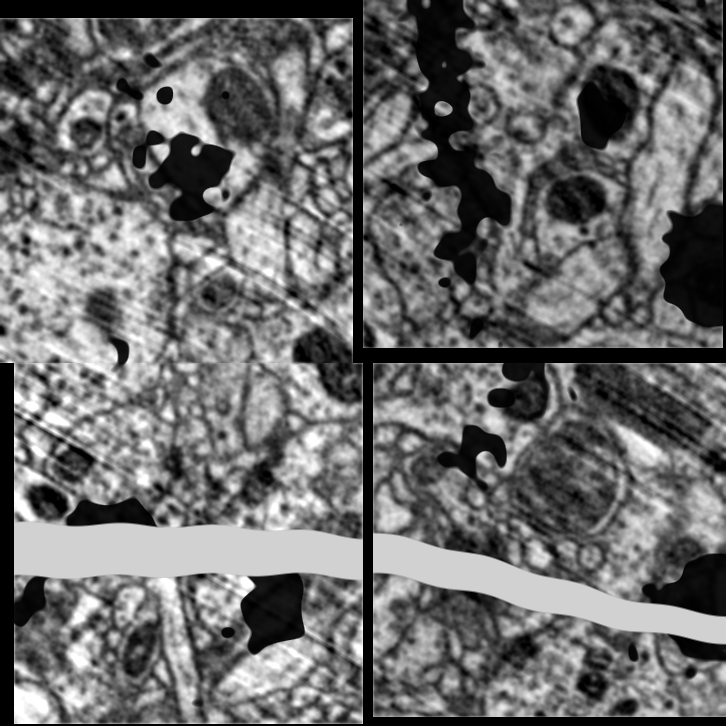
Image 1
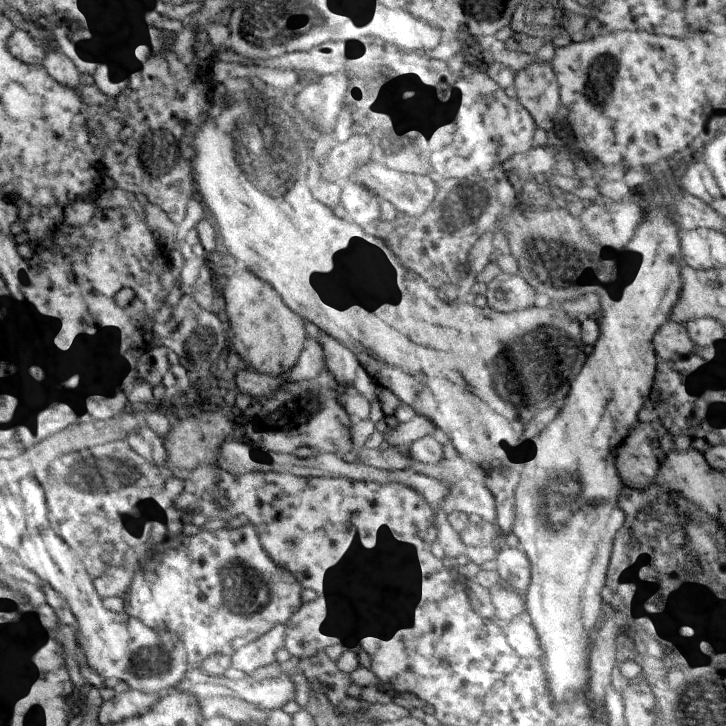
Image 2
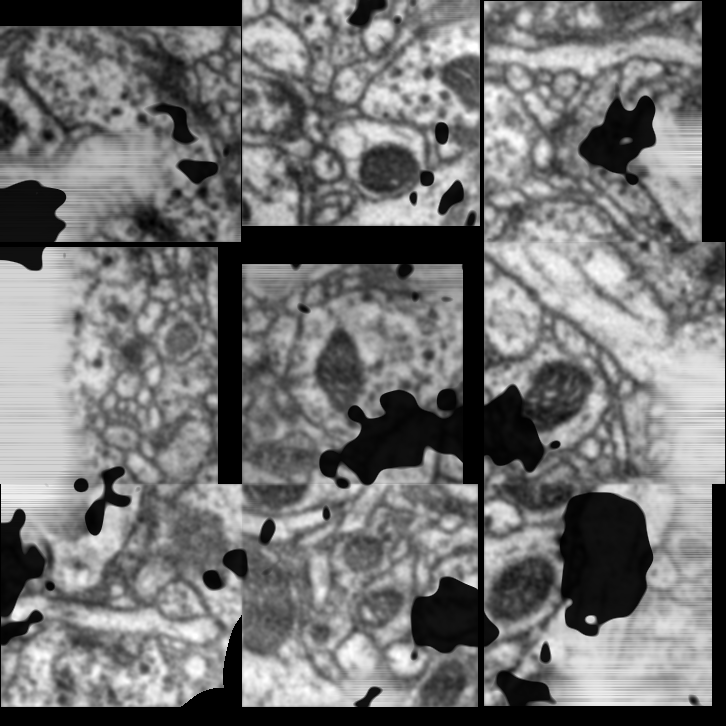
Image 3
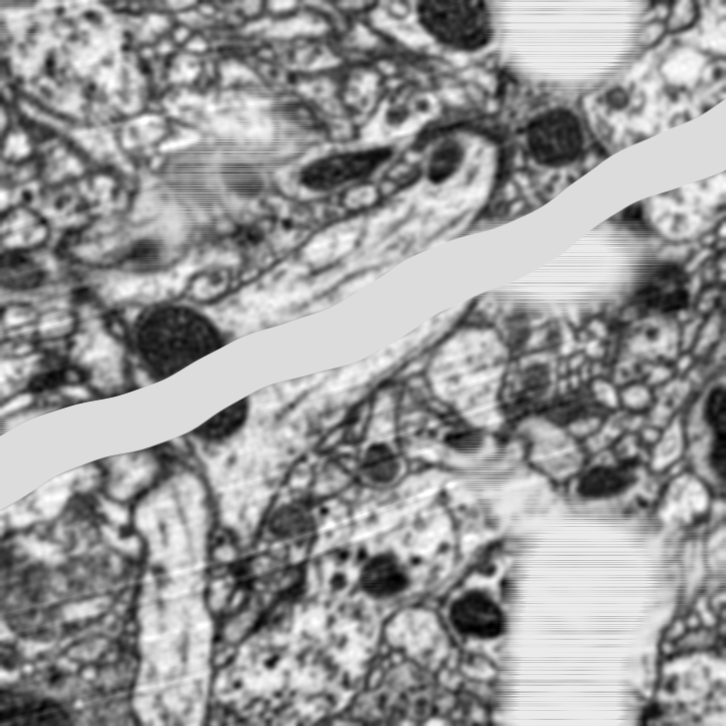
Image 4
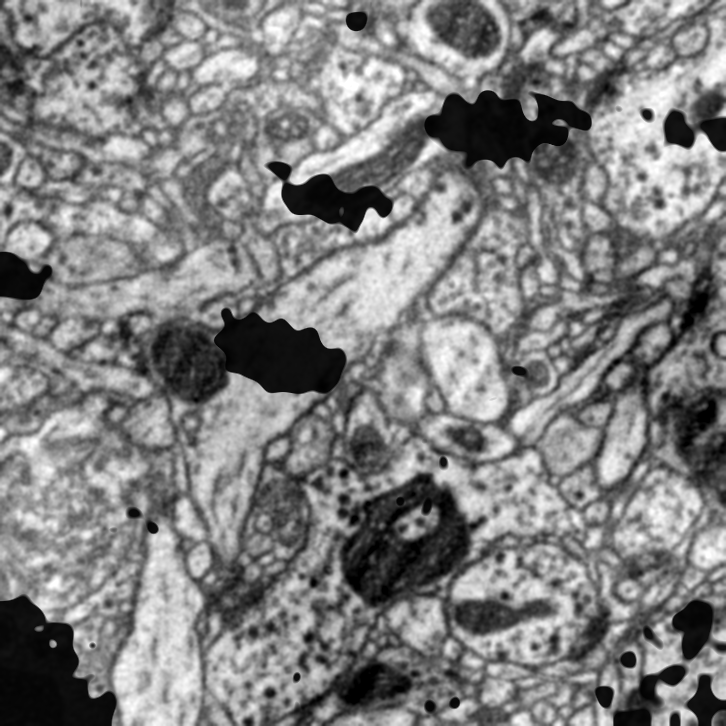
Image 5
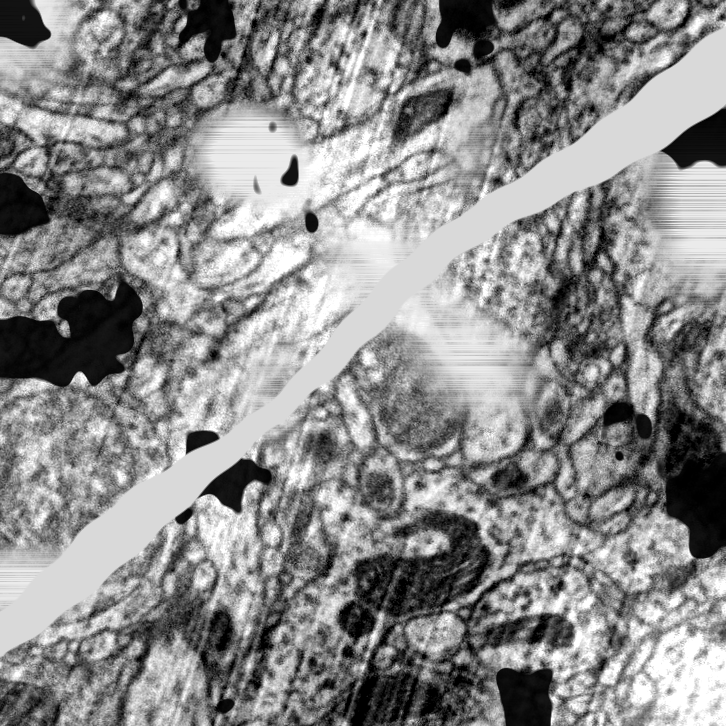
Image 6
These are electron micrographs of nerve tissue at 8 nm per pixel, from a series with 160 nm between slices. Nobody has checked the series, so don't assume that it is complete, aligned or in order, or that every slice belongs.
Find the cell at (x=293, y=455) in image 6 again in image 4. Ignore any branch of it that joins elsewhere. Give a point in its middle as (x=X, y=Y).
(x=331, y=479)

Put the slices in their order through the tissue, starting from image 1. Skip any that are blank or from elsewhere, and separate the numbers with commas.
1, 3, 2, 4, 5, 6

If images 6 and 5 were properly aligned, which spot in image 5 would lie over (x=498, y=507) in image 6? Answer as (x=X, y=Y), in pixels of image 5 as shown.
(x=476, y=478)

